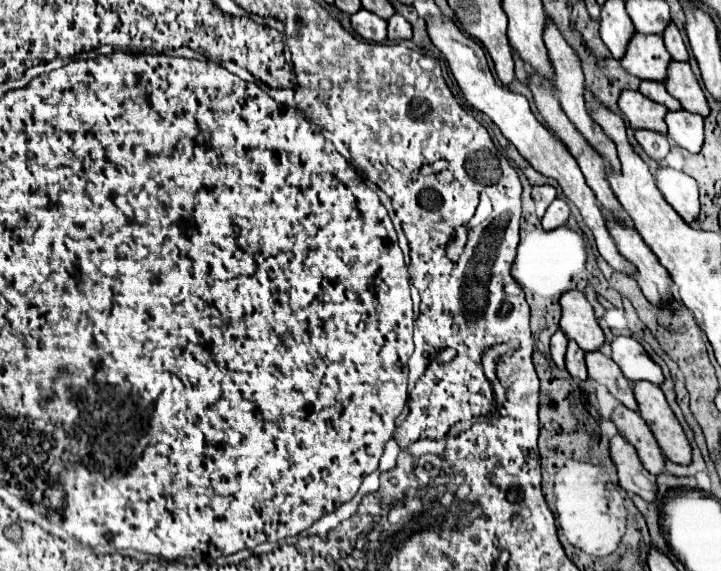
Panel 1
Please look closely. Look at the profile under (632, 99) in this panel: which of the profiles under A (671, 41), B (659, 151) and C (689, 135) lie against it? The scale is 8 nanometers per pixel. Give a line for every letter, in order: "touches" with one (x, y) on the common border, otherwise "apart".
A: apart
B: touches (651, 129)
C: touches (665, 122)

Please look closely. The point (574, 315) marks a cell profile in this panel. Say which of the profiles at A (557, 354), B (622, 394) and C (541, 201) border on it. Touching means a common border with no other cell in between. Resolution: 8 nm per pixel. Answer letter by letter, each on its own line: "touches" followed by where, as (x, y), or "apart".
A: touches (564, 334)
B: touches (591, 350)
C: apart

